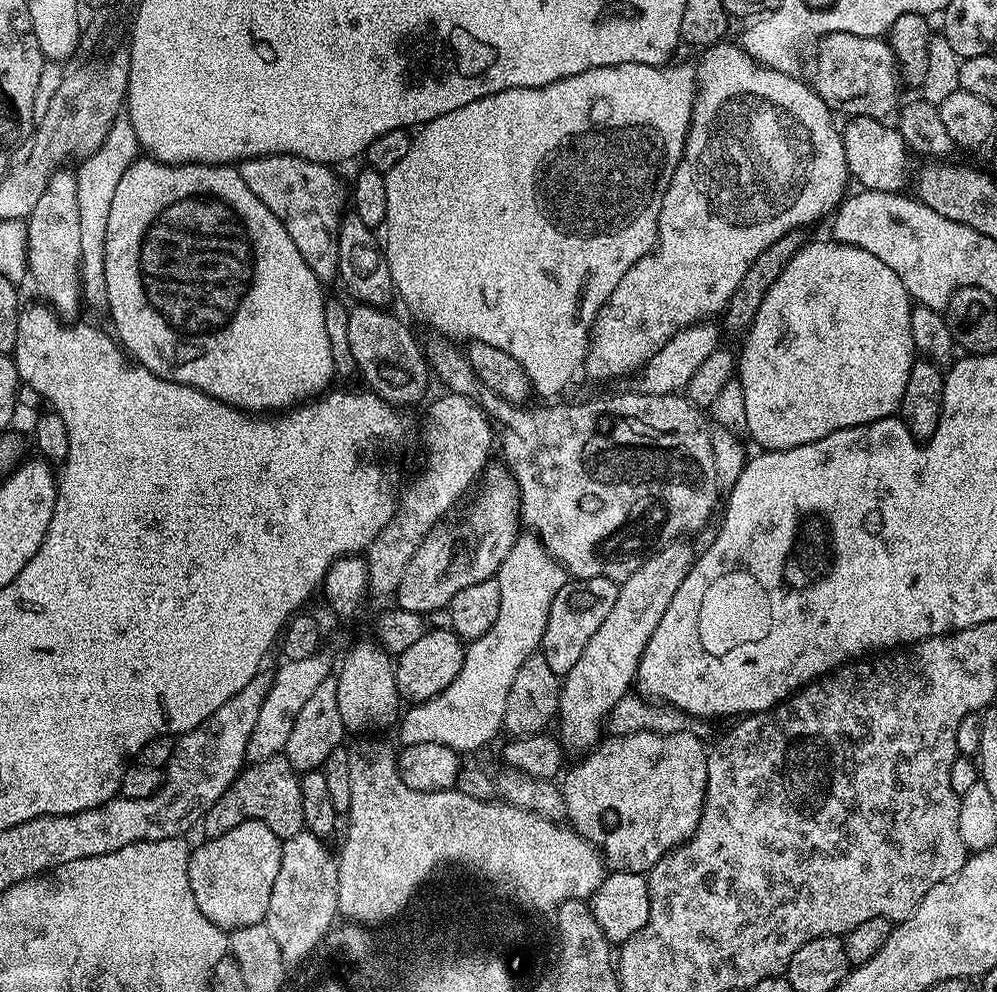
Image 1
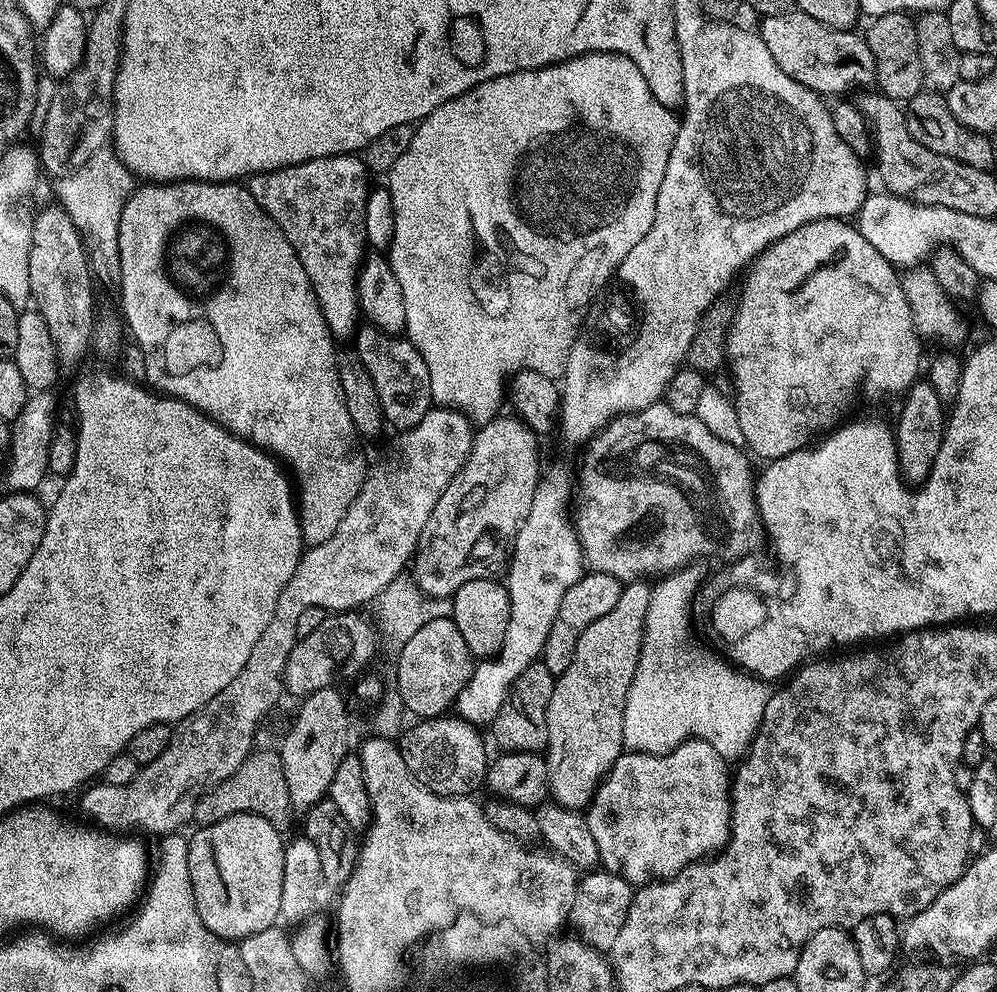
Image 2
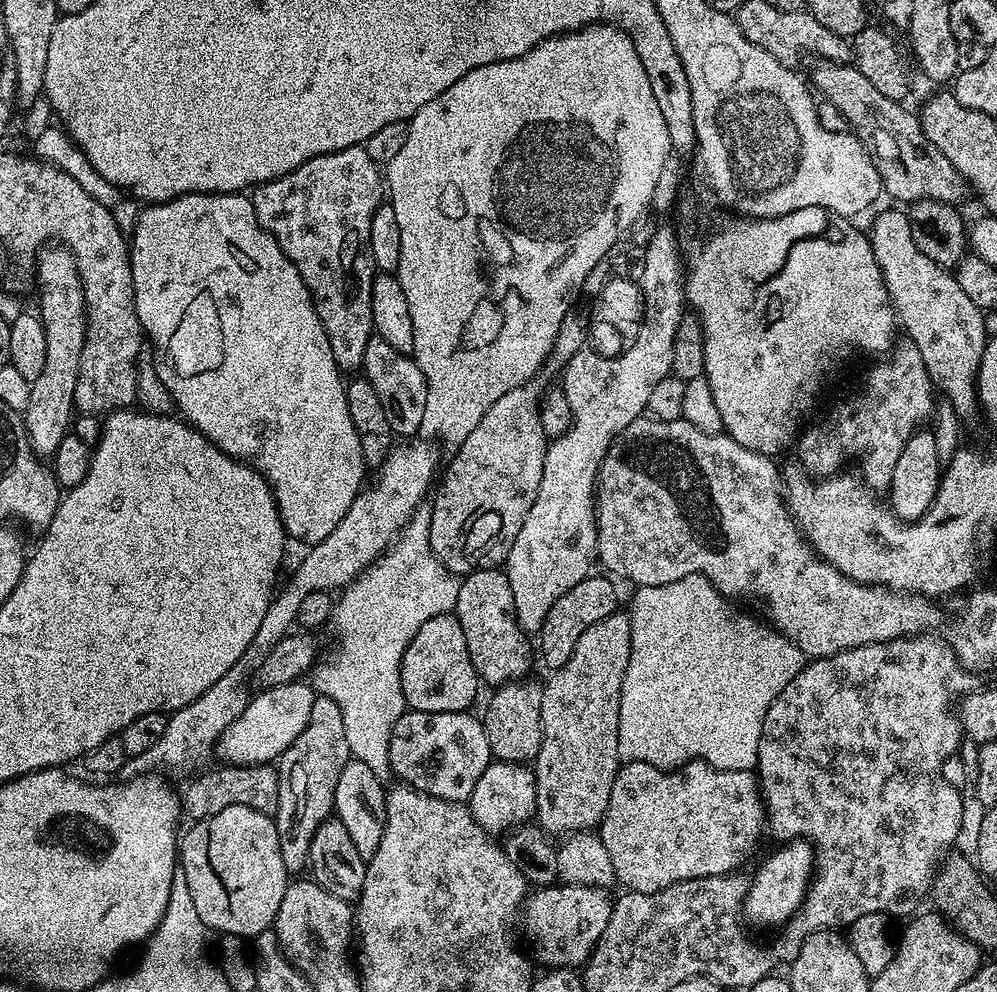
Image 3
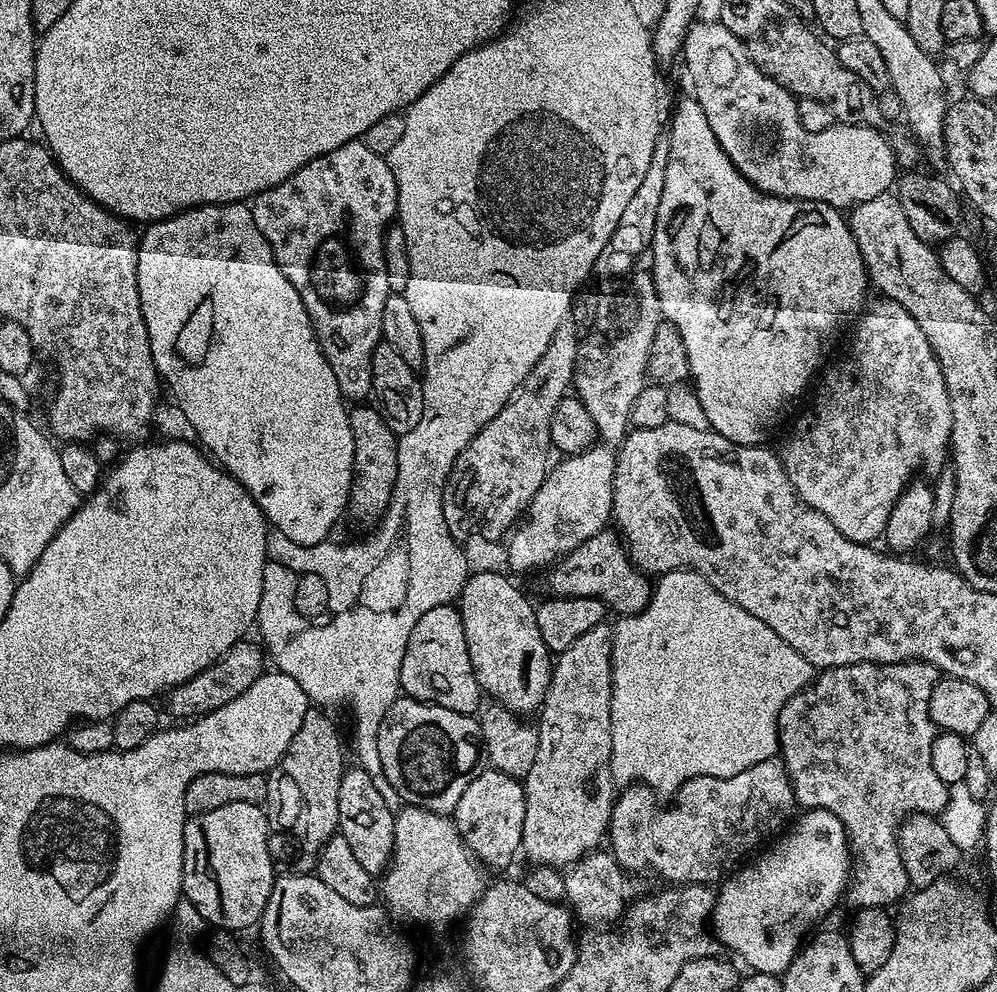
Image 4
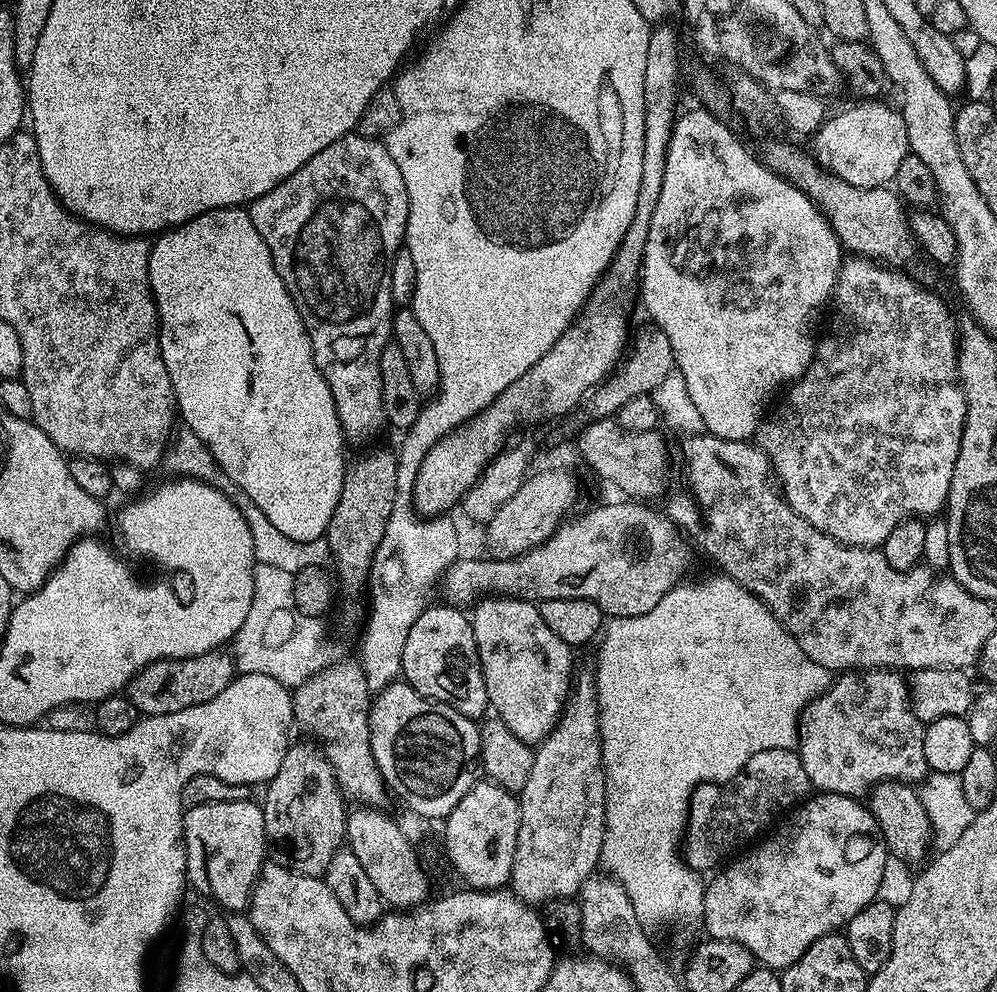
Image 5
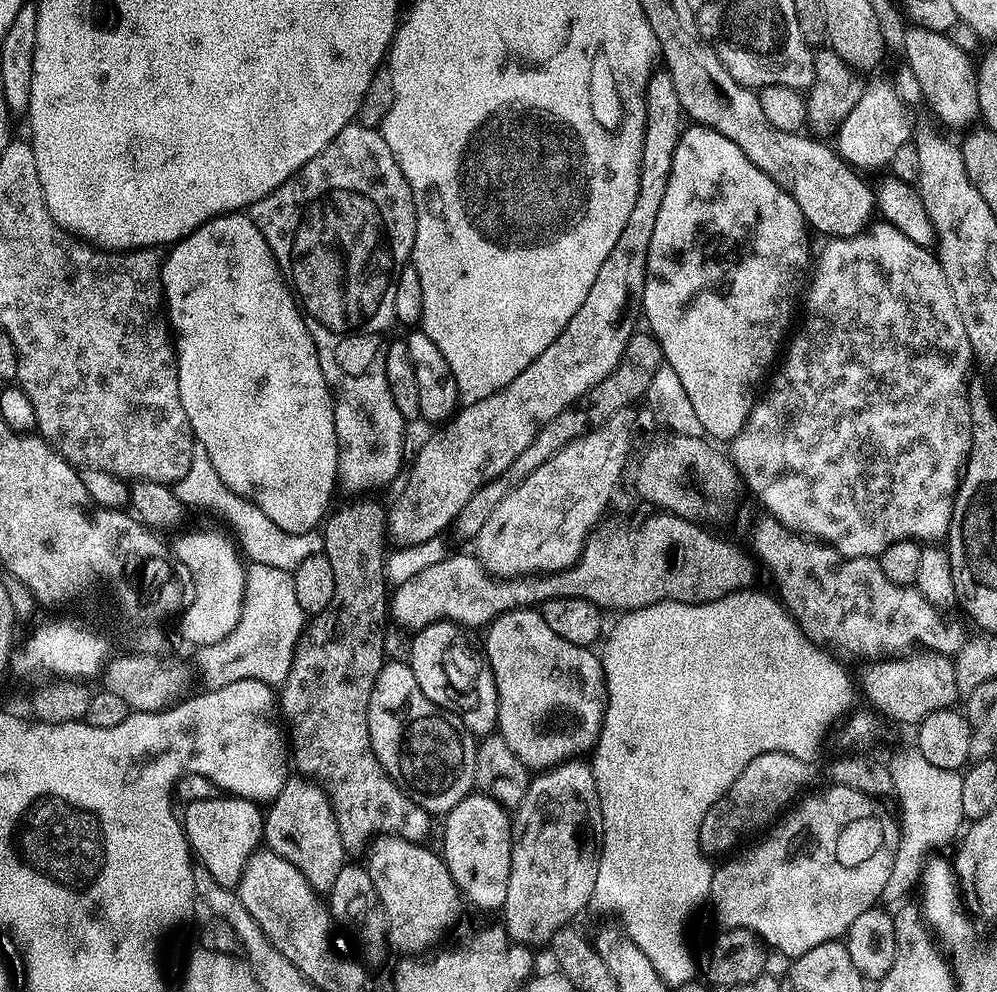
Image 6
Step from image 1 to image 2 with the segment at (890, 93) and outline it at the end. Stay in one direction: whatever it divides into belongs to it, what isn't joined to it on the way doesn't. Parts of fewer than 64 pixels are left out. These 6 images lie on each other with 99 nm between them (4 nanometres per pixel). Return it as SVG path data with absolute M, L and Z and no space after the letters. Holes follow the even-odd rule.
M799 10L765 16L759 22L758 35L762 42L766 42L766 50L770 50L774 62L782 66L782 70L786 70L794 82L806 86L821 97L840 98L843 92L851 88L864 90L877 83L874 54L867 39L861 33L859 36L859 31L831 28L818 22L818 18L810 18L810 14Z

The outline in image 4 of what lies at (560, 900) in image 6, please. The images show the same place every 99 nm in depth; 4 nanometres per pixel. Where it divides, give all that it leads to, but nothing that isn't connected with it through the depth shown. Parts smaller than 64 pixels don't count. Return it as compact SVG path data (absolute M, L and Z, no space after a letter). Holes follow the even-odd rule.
M607 623L586 630L574 646L555 657L552 681L539 709L538 754L530 774L523 777L526 818L522 824L520 852L532 864L545 864L548 868L567 870L589 852L601 847L608 823L612 821L614 785L612 782L612 723L610 698L612 697L612 628Z

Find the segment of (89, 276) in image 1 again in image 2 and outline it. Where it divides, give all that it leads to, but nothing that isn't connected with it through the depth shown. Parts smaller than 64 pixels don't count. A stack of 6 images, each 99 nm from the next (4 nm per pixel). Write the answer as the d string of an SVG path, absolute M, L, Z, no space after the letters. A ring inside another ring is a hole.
M112 150L96 152L84 165L55 181L56 196L59 207L70 214L74 226L89 245L100 251L100 256L93 255L91 267L98 270L104 260L116 260L116 243L118 242L118 222L122 218L122 206L128 201L128 195L134 191L132 171L121 162Z

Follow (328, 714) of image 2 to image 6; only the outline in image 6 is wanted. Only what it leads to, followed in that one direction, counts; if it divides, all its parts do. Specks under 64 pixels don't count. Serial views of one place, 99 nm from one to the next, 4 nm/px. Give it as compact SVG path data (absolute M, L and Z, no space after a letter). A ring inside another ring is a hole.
M308 778L285 780L276 799L267 805L263 843L293 864L317 894L331 892L334 881L338 879L338 870L342 870L346 863L338 822L328 795Z

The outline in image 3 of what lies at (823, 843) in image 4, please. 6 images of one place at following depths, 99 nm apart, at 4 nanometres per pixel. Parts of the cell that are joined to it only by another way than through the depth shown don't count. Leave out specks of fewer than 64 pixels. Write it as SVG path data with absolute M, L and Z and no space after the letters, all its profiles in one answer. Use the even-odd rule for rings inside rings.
M797 838L783 843L777 852L772 852L760 864L756 873L751 873L748 892L744 896L742 912L760 928L783 926L804 904L808 889L814 880L814 848L807 839Z

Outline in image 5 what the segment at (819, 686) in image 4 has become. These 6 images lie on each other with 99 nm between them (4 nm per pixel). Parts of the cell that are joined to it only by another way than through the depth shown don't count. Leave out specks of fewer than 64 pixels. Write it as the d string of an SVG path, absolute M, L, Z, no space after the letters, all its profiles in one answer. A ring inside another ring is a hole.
M864 670L859 674L840 674L829 683L828 689L820 696L815 696L809 704L804 707L800 714L798 725L798 753L802 762L802 769L806 772L809 785L817 793L825 794L833 792L838 796L851 796L853 798L864 798L871 793L872 789L878 784L885 782L920 782L929 775L930 769L923 754L923 736L925 725L916 715L912 713L910 703L910 684L904 680L899 671L896 670Z

